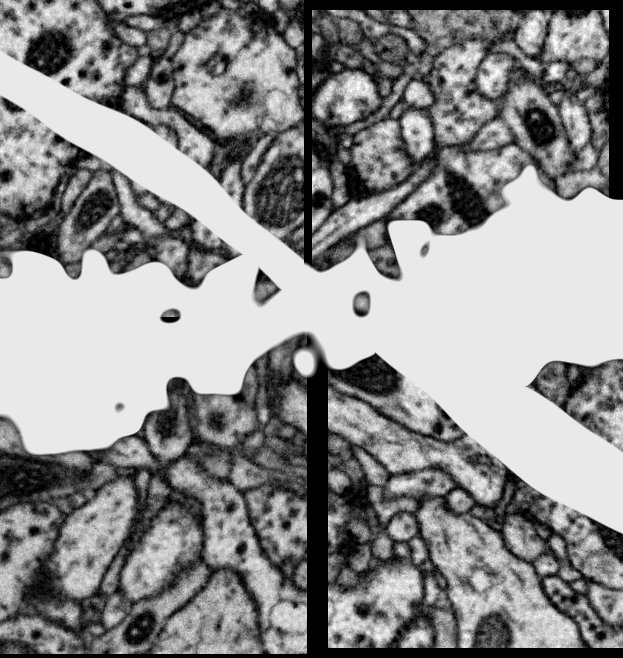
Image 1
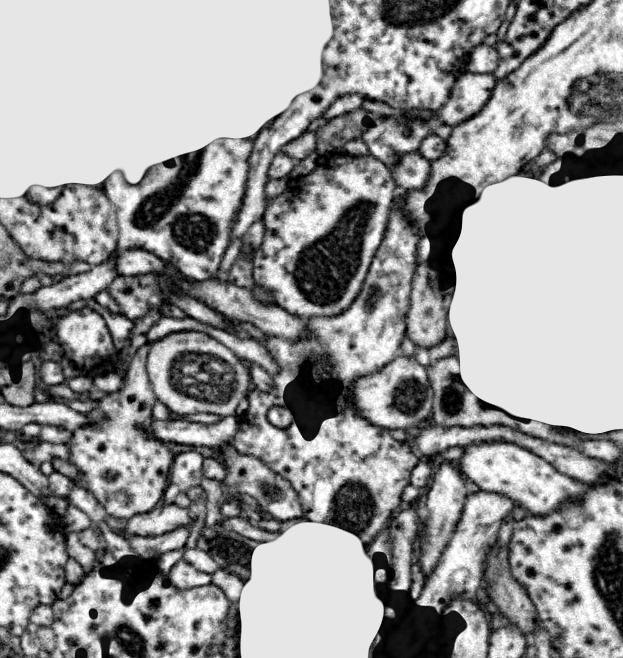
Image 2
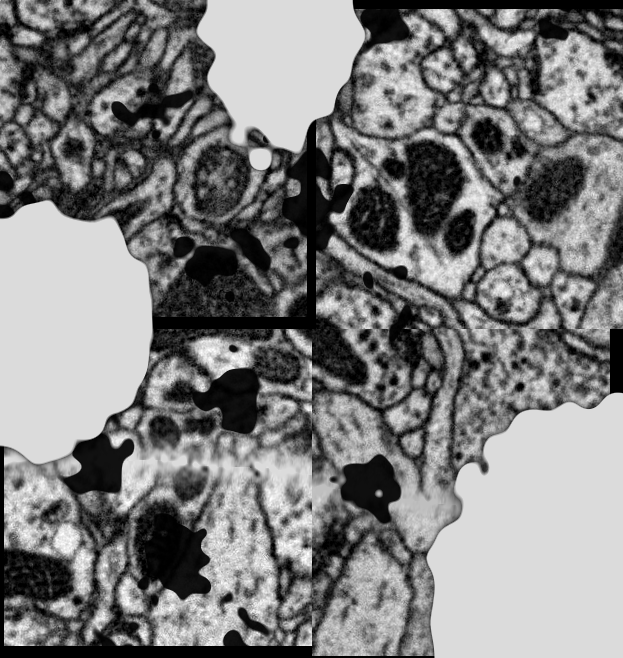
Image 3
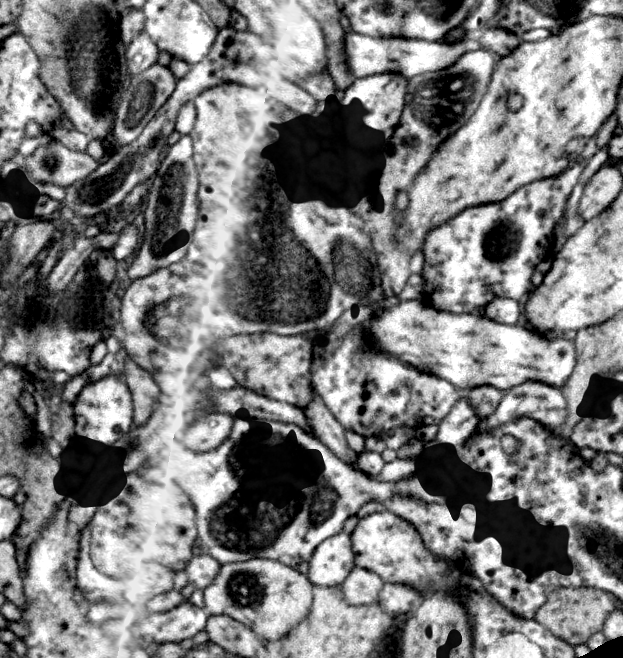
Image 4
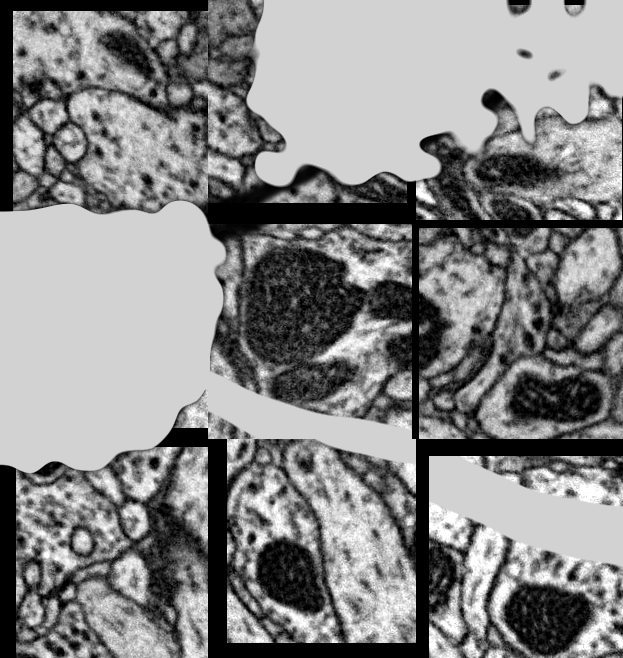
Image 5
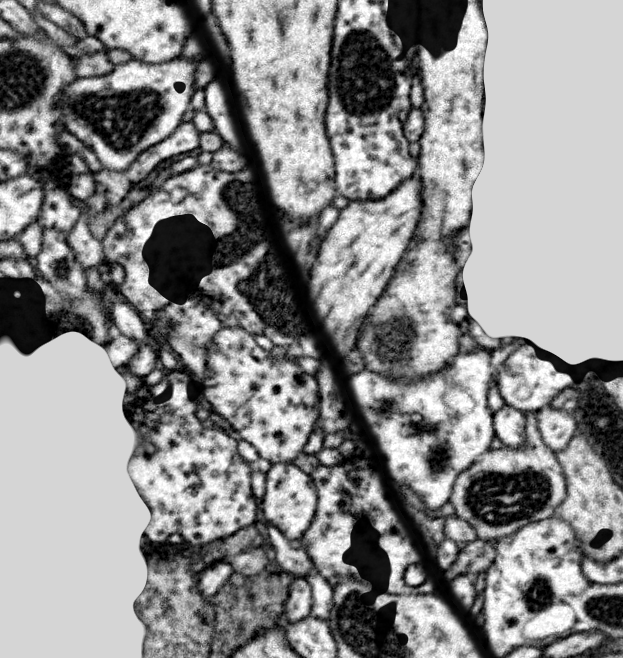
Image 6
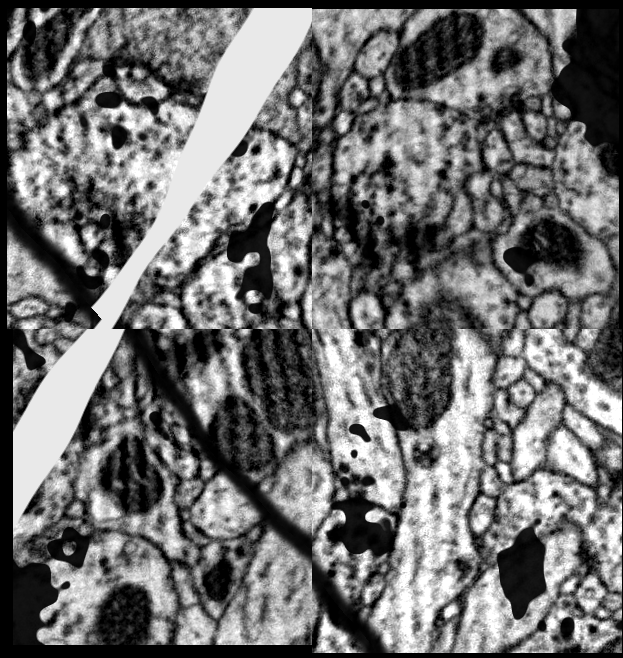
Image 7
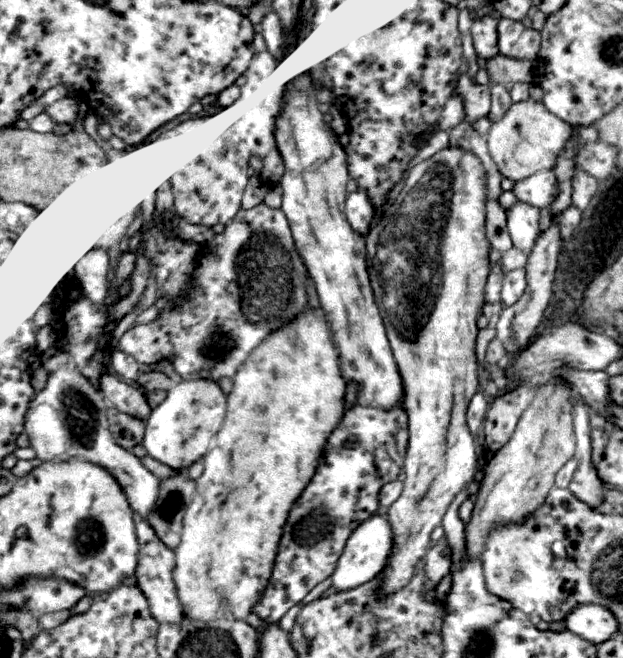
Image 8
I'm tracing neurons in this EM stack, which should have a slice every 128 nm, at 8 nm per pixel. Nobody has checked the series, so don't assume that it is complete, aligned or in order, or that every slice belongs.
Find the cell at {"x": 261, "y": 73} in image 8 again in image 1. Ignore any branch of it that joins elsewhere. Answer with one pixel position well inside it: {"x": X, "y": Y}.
{"x": 298, "y": 176}

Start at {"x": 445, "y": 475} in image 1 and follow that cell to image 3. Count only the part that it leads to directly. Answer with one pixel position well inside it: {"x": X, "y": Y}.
{"x": 413, "y": 414}

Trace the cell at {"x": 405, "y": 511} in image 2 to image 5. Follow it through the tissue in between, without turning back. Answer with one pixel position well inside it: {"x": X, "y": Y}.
{"x": 523, "y": 320}

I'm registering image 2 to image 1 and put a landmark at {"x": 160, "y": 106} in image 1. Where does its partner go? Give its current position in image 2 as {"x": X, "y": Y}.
{"x": 155, "y": 520}

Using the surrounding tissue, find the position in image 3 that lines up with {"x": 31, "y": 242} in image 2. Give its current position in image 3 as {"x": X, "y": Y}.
{"x": 377, "y": 52}

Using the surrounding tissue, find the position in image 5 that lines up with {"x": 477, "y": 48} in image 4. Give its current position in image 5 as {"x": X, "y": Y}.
{"x": 475, "y": 637}

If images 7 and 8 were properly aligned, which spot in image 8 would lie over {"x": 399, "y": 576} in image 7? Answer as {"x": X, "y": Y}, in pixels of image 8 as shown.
{"x": 413, "y": 481}

